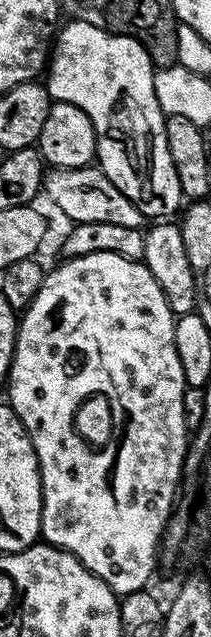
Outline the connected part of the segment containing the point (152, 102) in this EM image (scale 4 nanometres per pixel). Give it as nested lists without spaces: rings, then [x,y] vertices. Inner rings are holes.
[[[85,20],[66,22],[58,29],[52,45],[49,63],[45,69],[45,87],[52,101],[69,102],[85,114],[95,127],[95,154],[98,167],[141,210],[144,218],[171,218],[180,211],[185,197],[181,182],[177,182],[177,170],[173,170],[173,158],[169,158],[169,142],[165,138],[165,122],[161,106],[154,90],[156,67],[152,64],[147,48],[138,39],[123,32],[109,32]]]

